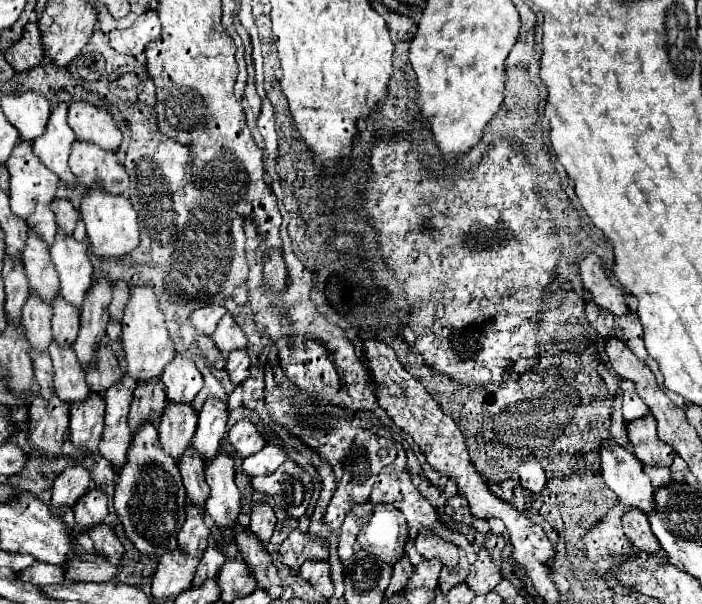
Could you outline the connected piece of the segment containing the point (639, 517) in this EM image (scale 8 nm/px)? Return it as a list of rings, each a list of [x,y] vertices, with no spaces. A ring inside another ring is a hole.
[[[628,509],[622,515],[622,527],[626,537],[638,551],[658,553],[660,545],[656,545],[656,537],[652,537],[652,531],[648,529],[648,519],[644,513],[640,513],[640,509]]]

